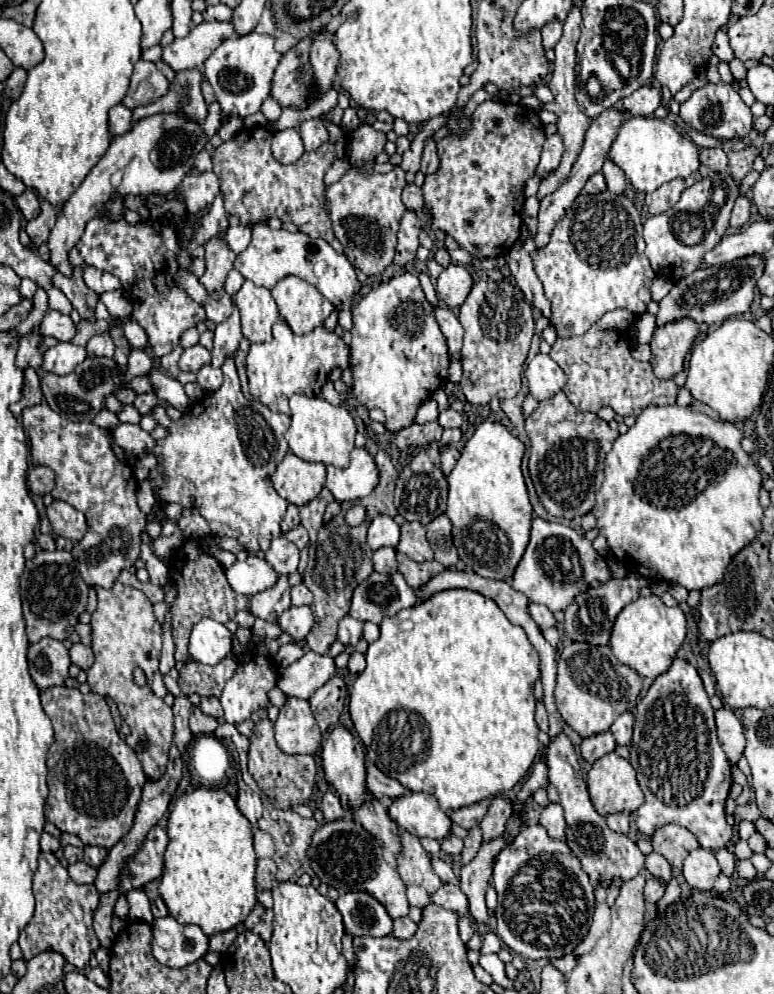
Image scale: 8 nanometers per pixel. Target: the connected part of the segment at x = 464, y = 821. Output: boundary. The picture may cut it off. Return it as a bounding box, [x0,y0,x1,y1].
[449,799,489,829]

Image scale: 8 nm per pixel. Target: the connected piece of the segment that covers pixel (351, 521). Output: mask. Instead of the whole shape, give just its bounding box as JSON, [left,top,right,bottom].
[345,505,367,527]

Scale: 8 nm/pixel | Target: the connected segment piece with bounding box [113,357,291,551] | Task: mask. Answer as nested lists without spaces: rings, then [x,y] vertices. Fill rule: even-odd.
[[[233,357],[221,369],[225,377],[221,389],[193,403],[179,421],[169,419],[165,407],[153,407],[151,417],[167,429],[167,437],[153,439],[139,425],[121,423],[113,431],[113,439],[137,459],[145,455],[159,457],[163,485],[161,465],[151,471],[149,481],[161,503],[179,503],[183,507],[195,503],[215,535],[239,539],[245,551],[267,551],[271,539],[281,535],[279,525],[287,509],[287,501],[271,485],[271,475],[289,449],[285,431],[291,419],[243,397]]]

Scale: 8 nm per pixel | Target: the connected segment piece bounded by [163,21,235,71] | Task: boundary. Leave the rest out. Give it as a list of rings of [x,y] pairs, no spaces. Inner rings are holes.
[[[203,21],[203,23],[195,25],[185,39],[175,39],[171,45],[163,47],[163,61],[167,61],[173,71],[193,69],[193,67],[203,69],[203,61],[205,61],[225,39],[229,39],[233,33],[235,33],[235,29],[233,29],[233,23],[231,23],[231,21]]]

